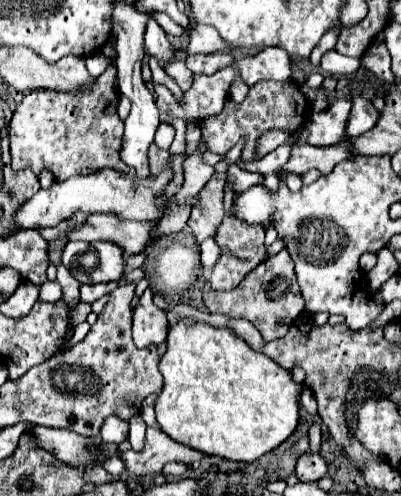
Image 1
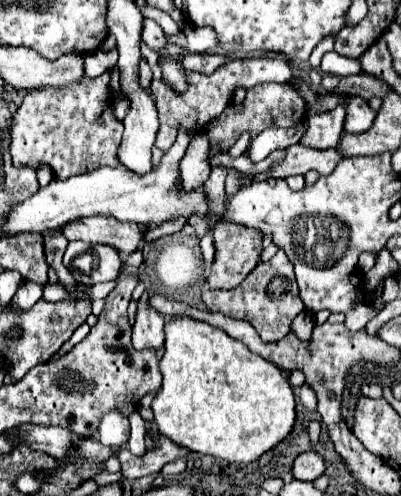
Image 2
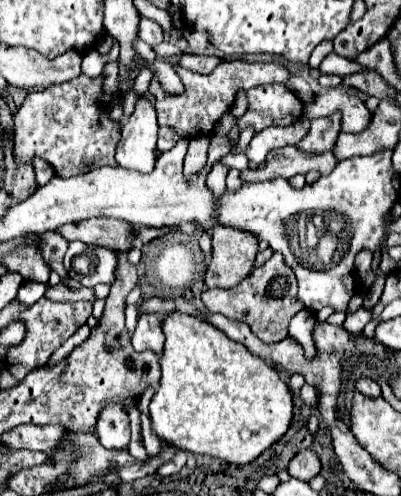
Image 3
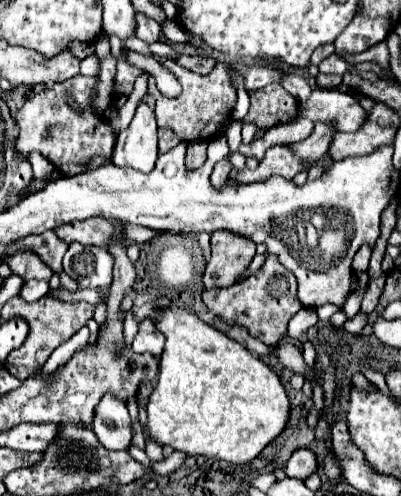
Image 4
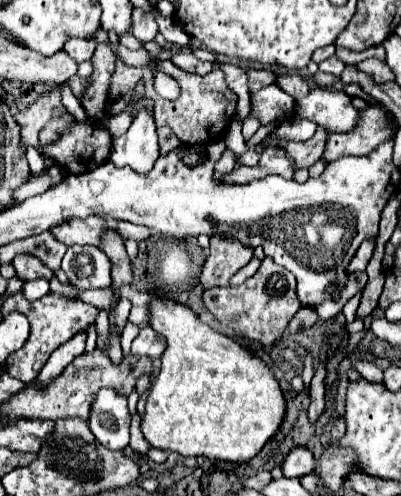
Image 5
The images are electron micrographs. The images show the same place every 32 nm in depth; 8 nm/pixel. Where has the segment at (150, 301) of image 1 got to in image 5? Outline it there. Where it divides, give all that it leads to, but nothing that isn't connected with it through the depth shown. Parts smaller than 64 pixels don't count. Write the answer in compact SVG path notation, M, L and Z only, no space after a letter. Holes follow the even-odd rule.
M144 324L140 334L132 342L132 352L136 356L150 356L152 360L160 358L164 348L166 348L166 340L160 334L156 334L150 324Z

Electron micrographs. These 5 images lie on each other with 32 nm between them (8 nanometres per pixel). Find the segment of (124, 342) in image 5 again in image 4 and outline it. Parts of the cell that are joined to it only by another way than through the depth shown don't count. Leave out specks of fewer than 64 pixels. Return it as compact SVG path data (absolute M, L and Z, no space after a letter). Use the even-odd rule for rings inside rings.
M130 309L126 313L126 317L124 320L124 334L125 334L125 344L130 347L132 340L136 333L138 332L138 323L134 319L134 313Z

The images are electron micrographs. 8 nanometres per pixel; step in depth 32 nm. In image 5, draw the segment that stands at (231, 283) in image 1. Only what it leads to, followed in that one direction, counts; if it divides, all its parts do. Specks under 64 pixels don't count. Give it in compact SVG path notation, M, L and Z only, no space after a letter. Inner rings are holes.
M228 236L210 238L210 256L202 268L200 284L204 288L228 286L230 278L242 270L254 256L254 248Z

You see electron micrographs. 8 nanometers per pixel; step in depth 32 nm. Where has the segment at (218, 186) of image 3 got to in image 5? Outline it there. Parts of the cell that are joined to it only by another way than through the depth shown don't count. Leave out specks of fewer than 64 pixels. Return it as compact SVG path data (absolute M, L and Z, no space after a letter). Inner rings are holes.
M230 150L224 152L224 156L216 162L216 168L214 168L214 182L216 184L222 184L222 176L226 176L228 172L234 170L234 154Z

